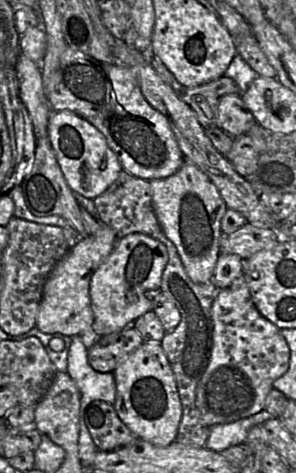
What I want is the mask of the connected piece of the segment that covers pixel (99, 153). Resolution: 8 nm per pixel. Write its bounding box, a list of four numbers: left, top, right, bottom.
[48,111,123,199]

